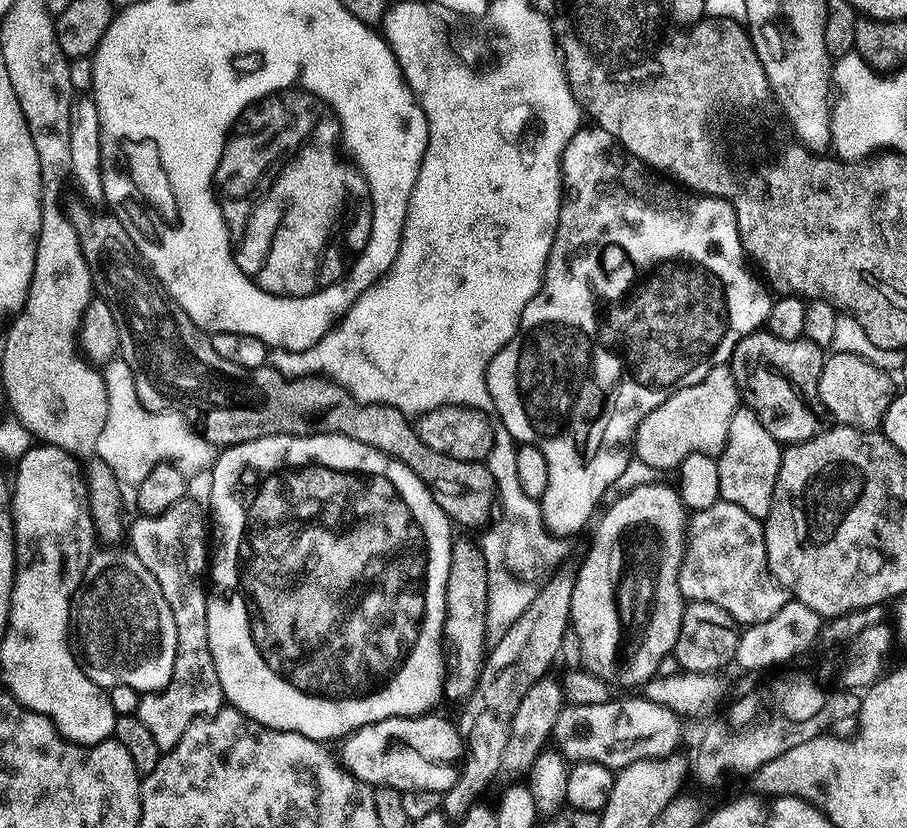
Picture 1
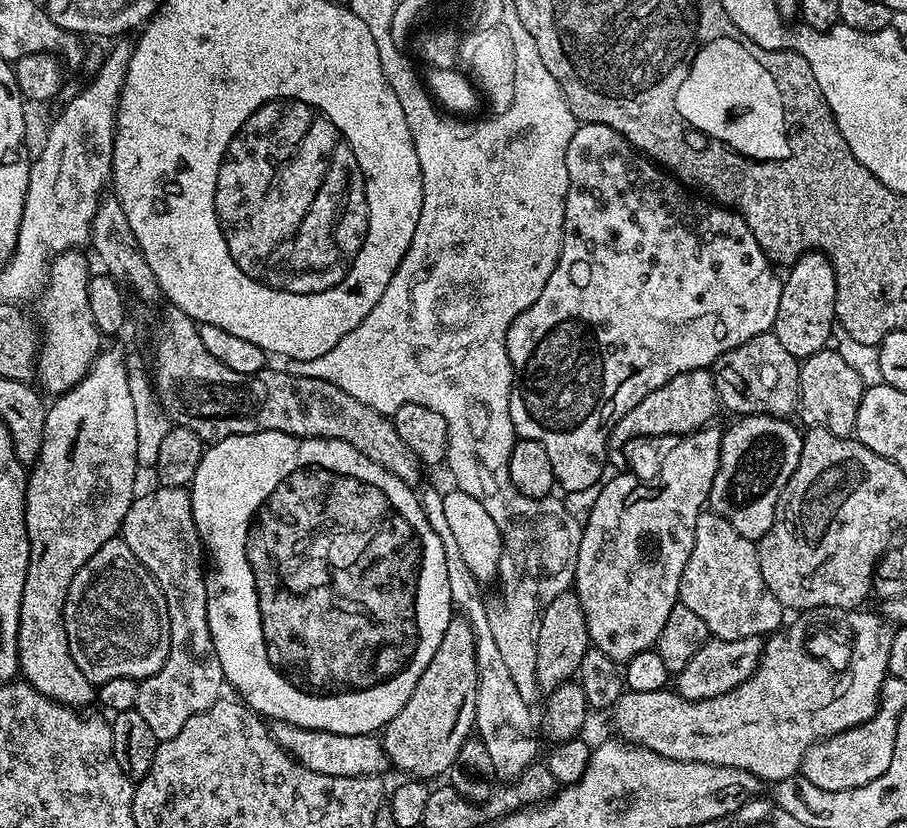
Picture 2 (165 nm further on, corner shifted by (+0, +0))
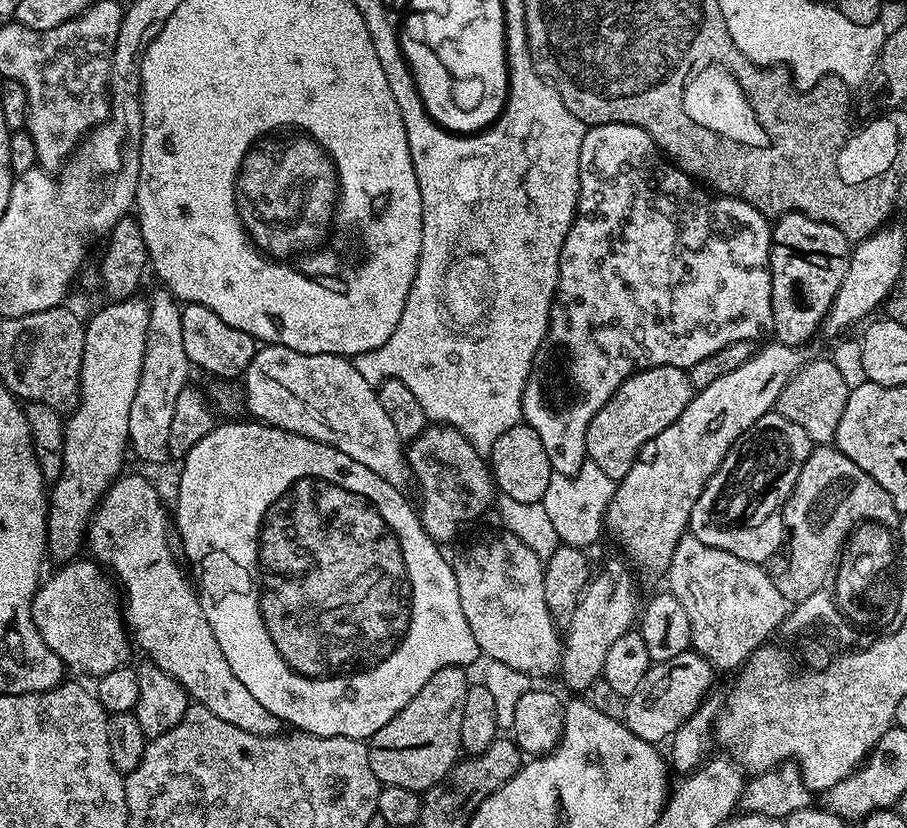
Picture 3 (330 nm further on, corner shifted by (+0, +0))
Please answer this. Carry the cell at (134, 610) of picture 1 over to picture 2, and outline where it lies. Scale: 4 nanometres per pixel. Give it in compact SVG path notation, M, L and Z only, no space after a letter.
M122 538L105 542L98 554L74 574L64 603L64 629L78 670L96 686L110 678L142 681L160 669L170 650L166 598Z

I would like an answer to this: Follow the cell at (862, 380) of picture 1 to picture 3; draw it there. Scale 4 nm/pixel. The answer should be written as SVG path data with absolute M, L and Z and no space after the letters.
M830 358L812 360L801 363L800 369L786 382L782 394L776 399L775 415L794 422L794 426L802 426L812 439L813 445L828 446L838 434L838 422L842 418L842 410L846 410L848 388L838 367Z

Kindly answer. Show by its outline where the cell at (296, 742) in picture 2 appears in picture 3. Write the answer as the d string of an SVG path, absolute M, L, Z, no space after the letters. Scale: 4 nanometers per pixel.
M121 475L119 480L109 486L108 493L101 498L99 506L92 513L88 522L86 548L93 552L89 553L96 563L115 577L122 589L122 615L135 647L137 644L148 655L145 657L151 663L174 677L195 703L210 710L210 714L222 718L222 722L230 722L230 726L238 726L238 730L246 730L246 734L277 735L281 731L282 721L270 714L270 710L266 710L266 706L262 706L262 702L258 702L254 694L250 694L250 690L238 682L234 670L230 670L230 662L226 662L226 654L222 654L222 646L218 646L218 638L214 638L210 622L206 622L197 589L190 583L189 577L188 580L184 577L172 553L172 544L168 541L170 512L164 509L159 490L144 476L128 475Z

